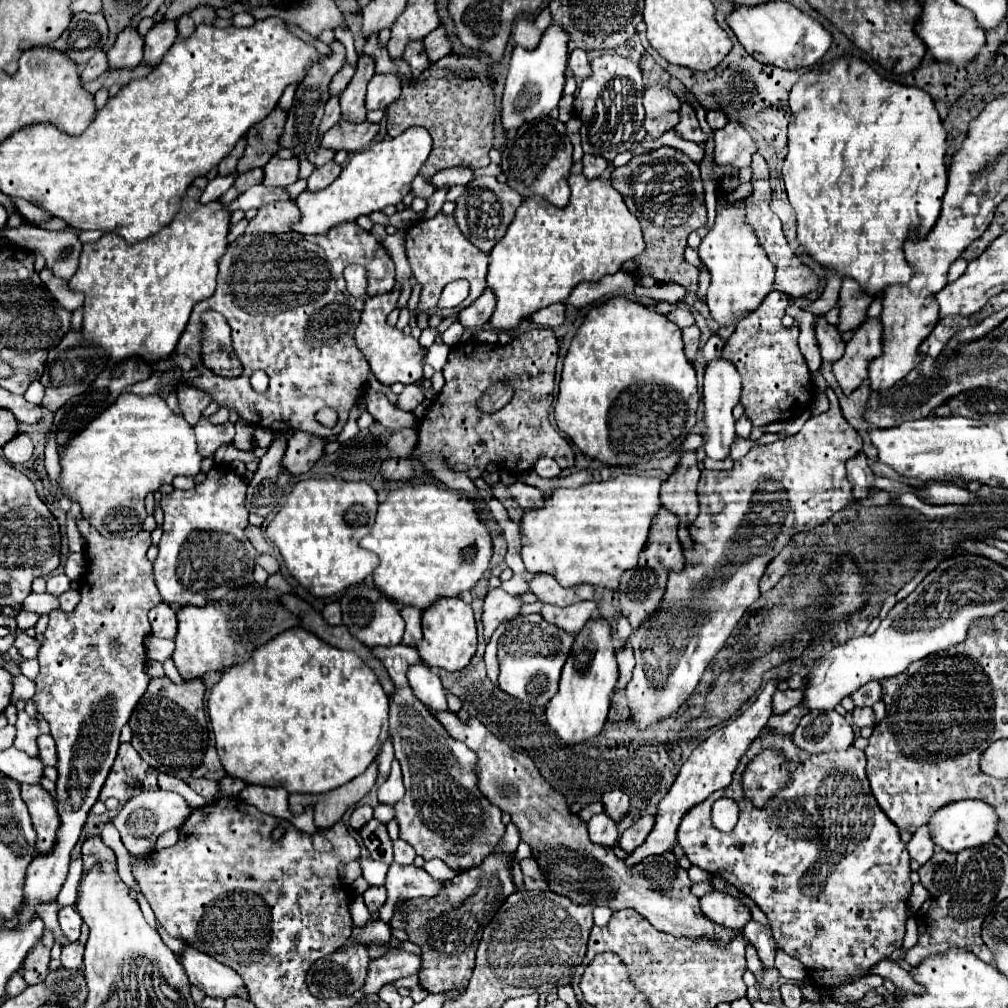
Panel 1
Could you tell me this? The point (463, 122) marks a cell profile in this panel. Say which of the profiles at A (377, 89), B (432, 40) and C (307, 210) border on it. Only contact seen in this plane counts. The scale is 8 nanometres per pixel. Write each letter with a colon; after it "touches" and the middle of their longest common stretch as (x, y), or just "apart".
A: touches (400, 84)
B: touches (441, 58)
C: touches (429, 135)

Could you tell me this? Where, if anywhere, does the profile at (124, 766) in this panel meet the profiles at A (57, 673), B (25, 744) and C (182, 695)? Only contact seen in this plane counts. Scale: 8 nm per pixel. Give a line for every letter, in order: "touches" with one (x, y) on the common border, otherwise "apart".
A: touches (109, 771)
B: apart
C: touches (142, 759)

